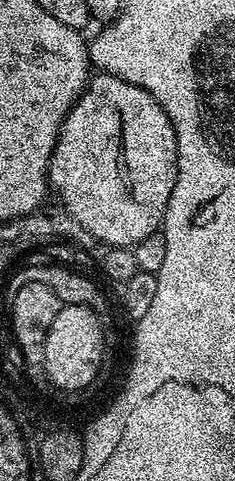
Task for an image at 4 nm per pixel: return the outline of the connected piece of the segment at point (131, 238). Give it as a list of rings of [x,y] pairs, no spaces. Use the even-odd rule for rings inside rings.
[[[96,73],[89,78],[87,87],[78,97],[78,101],[68,111],[64,123],[60,127],[60,135],[56,138],[54,153],[48,166],[48,181],[54,195],[57,195],[63,208],[72,215],[78,225],[93,236],[97,244],[105,243],[105,248],[135,248],[142,237],[150,237],[154,233],[152,223],[157,221],[148,211],[138,211],[138,205],[132,195],[130,169],[126,157],[126,137],[124,137],[124,121],[118,107],[108,103],[108,89],[114,85],[114,76]]]

